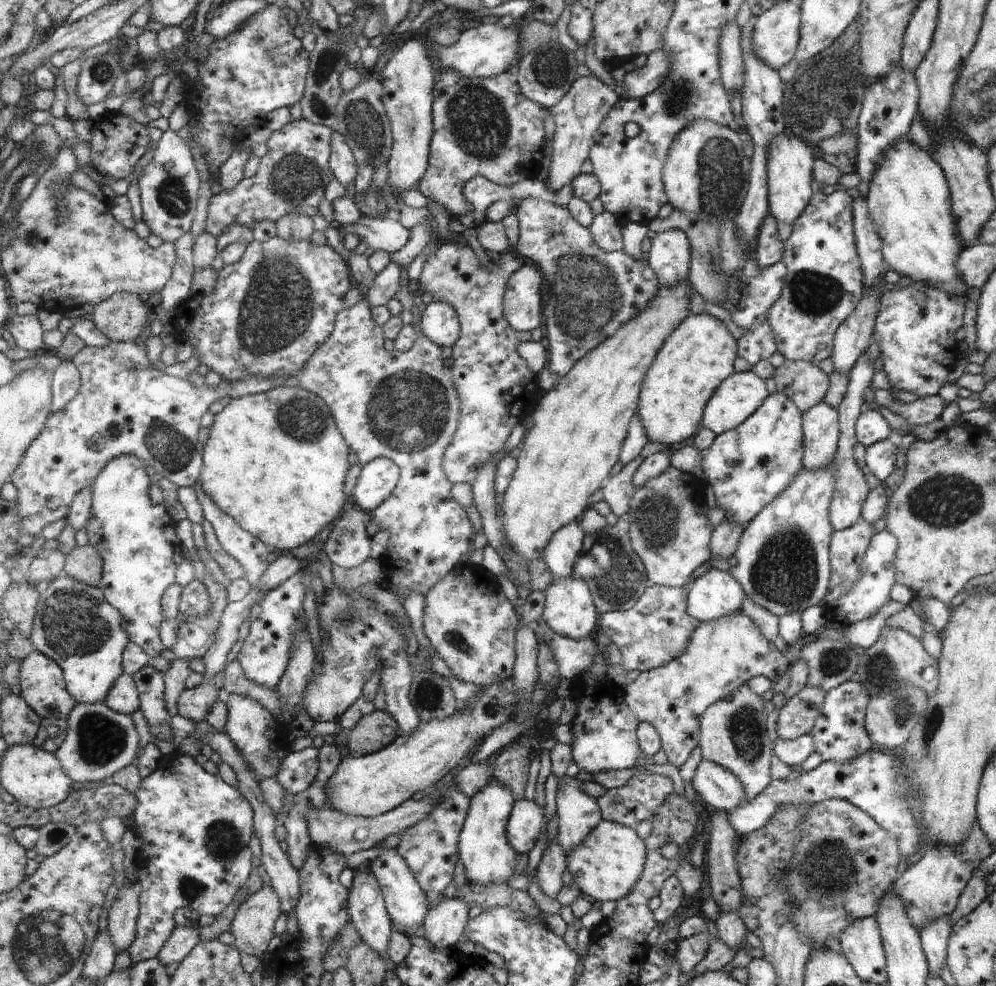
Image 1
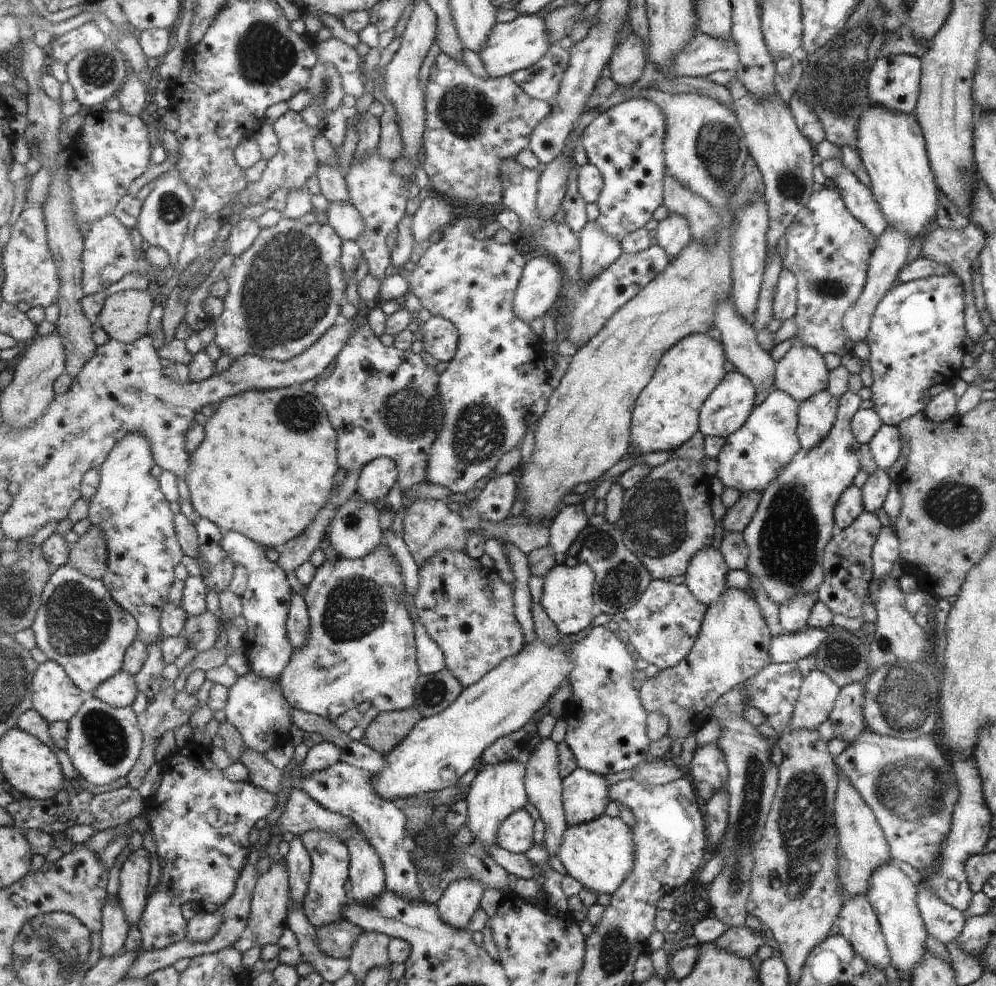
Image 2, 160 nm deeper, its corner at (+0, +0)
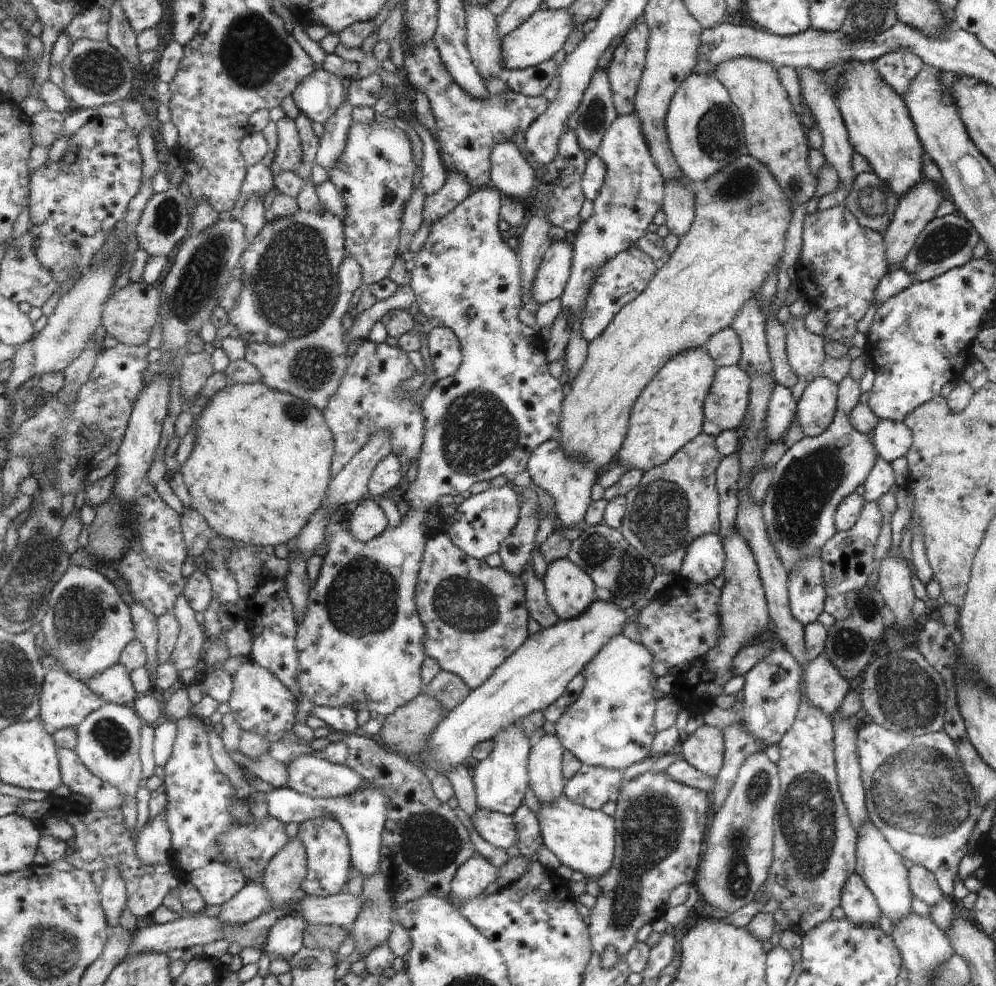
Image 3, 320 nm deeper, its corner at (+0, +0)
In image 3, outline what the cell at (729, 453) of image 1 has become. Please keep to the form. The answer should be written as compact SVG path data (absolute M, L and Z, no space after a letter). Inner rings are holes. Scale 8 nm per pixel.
M775 384L772 388L764 420L768 440L766 446L787 432L796 411L796 402L793 400L787 387Z

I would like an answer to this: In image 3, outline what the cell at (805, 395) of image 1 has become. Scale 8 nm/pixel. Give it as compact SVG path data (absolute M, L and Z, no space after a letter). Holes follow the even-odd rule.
M790 316L783 326L784 351L789 366L796 377L805 376L810 381L822 374L822 362L825 358L824 340L819 335L807 331L803 317Z

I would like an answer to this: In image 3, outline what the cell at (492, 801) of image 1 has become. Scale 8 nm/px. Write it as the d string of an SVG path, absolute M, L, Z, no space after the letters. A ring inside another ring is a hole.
M521 720L502 728L491 740L494 742L494 749L490 755L484 761L473 763L471 766L478 806L513 816L524 804L525 792L530 784L528 762L534 739L526 733Z

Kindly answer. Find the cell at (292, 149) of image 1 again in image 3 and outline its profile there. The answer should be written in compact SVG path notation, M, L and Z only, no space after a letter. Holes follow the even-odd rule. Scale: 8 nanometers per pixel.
M284 116L276 122L276 126L279 150L275 162L271 164L275 175L281 171L293 171L304 162L304 150L296 119Z

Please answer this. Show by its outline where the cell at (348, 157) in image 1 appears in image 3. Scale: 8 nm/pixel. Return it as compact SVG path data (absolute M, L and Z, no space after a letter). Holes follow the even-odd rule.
M317 68L299 83L292 98L304 116L324 125L346 101L345 83L335 74Z

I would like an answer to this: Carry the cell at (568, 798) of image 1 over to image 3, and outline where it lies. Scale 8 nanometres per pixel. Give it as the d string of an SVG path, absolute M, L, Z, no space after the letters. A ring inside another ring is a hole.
M583 765L578 773L567 780L564 794L577 804L601 810L621 789L625 769L606 769Z

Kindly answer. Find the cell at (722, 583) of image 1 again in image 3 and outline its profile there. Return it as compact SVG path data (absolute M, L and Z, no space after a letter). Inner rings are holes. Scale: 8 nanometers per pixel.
M717 533L706 534L696 538L689 546L683 566L678 575L689 579L692 583L705 584L717 574L724 573L723 541Z

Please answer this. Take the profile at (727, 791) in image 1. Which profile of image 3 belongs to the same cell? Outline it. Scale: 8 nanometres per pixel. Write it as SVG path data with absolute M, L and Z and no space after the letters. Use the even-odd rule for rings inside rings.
M703 724L690 735L683 735L680 752L691 766L710 777L715 777L723 760L722 731L717 727Z

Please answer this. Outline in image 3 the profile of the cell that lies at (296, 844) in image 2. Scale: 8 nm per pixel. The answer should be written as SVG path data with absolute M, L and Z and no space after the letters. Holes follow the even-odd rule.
M296 911L274 925L270 931L267 942L263 945L264 950L273 958L283 958L289 962L303 947L305 947L305 929L308 922Z

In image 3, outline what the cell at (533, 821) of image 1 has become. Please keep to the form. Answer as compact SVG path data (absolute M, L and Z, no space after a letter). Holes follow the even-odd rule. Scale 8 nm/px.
M479 808L470 821L477 834L492 846L503 850L516 846L518 828L512 816Z

